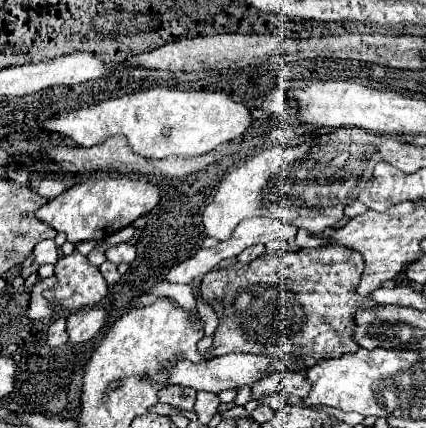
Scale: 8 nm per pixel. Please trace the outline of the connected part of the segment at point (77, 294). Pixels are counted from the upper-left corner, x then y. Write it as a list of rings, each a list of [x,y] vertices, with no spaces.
[[[79,252],[59,258],[55,264],[55,276],[59,282],[51,290],[49,300],[59,304],[59,308],[79,310],[95,306],[107,294],[107,282],[99,268],[89,264],[87,256]]]

